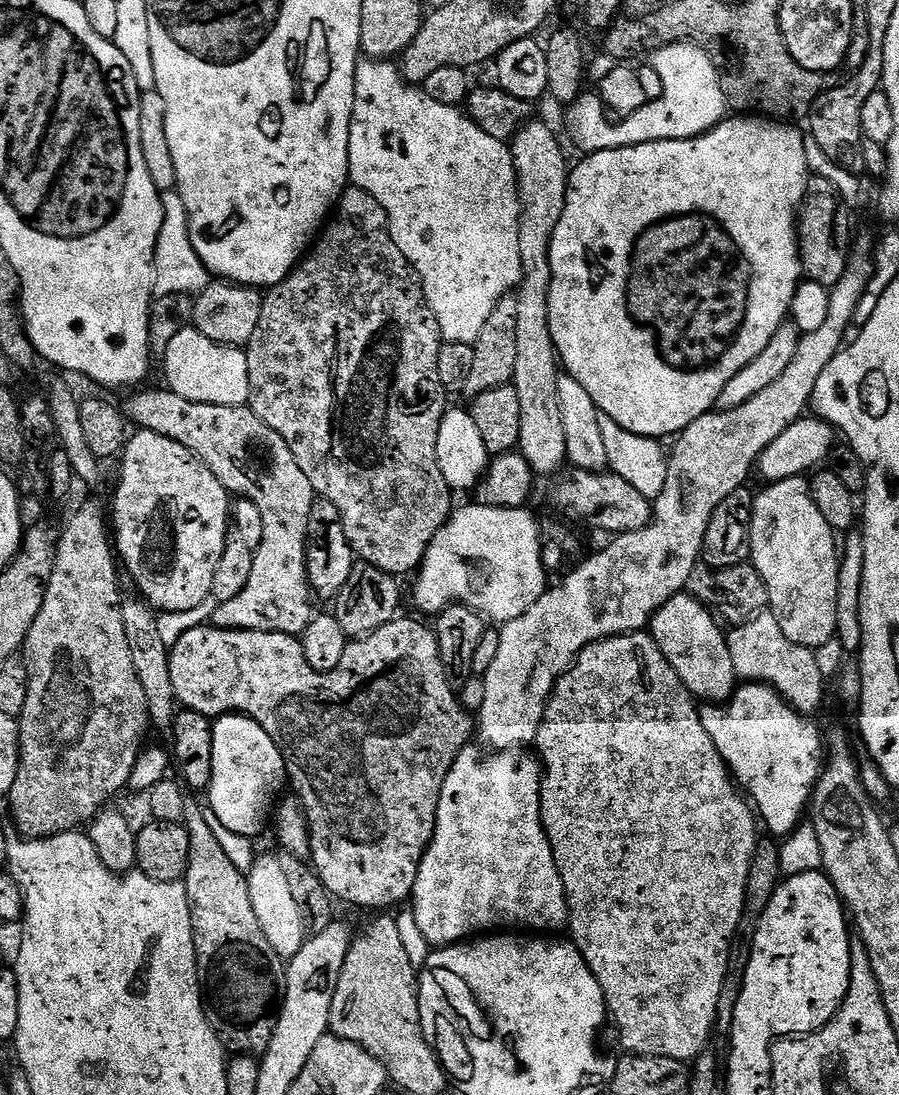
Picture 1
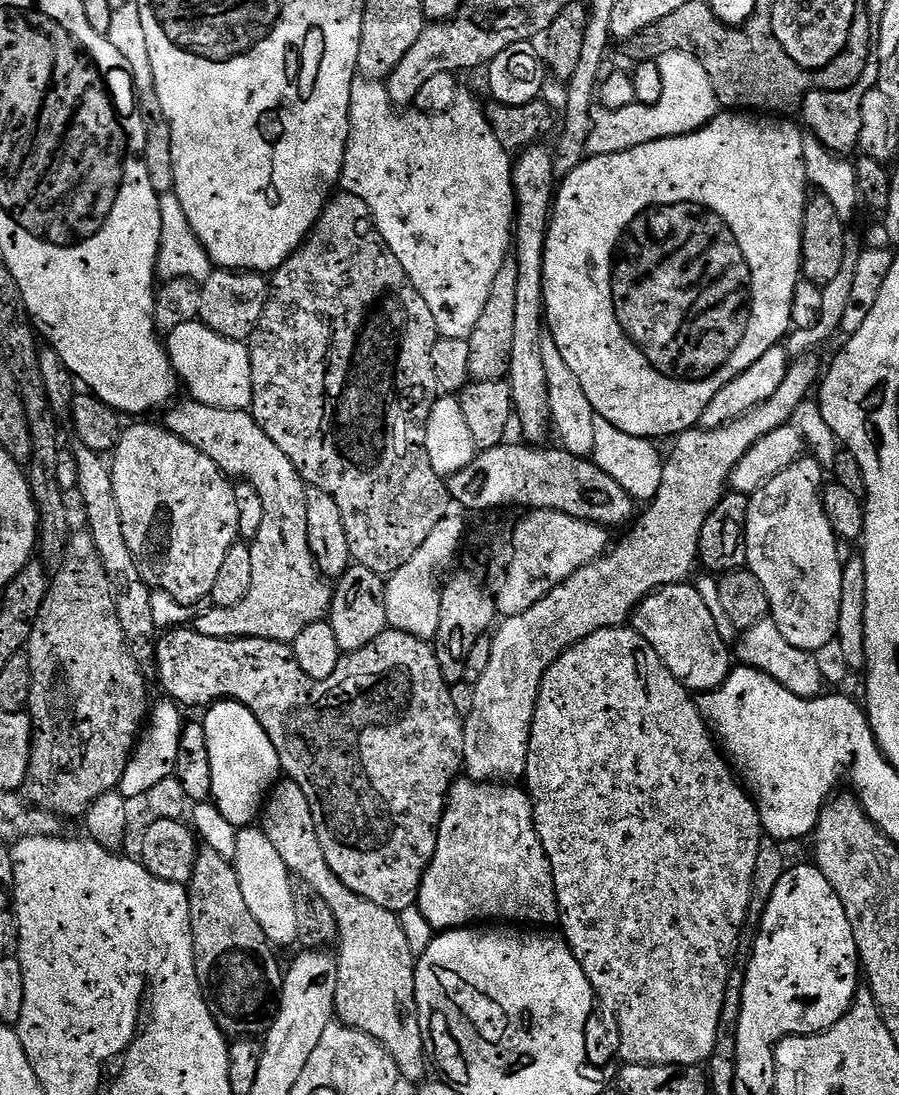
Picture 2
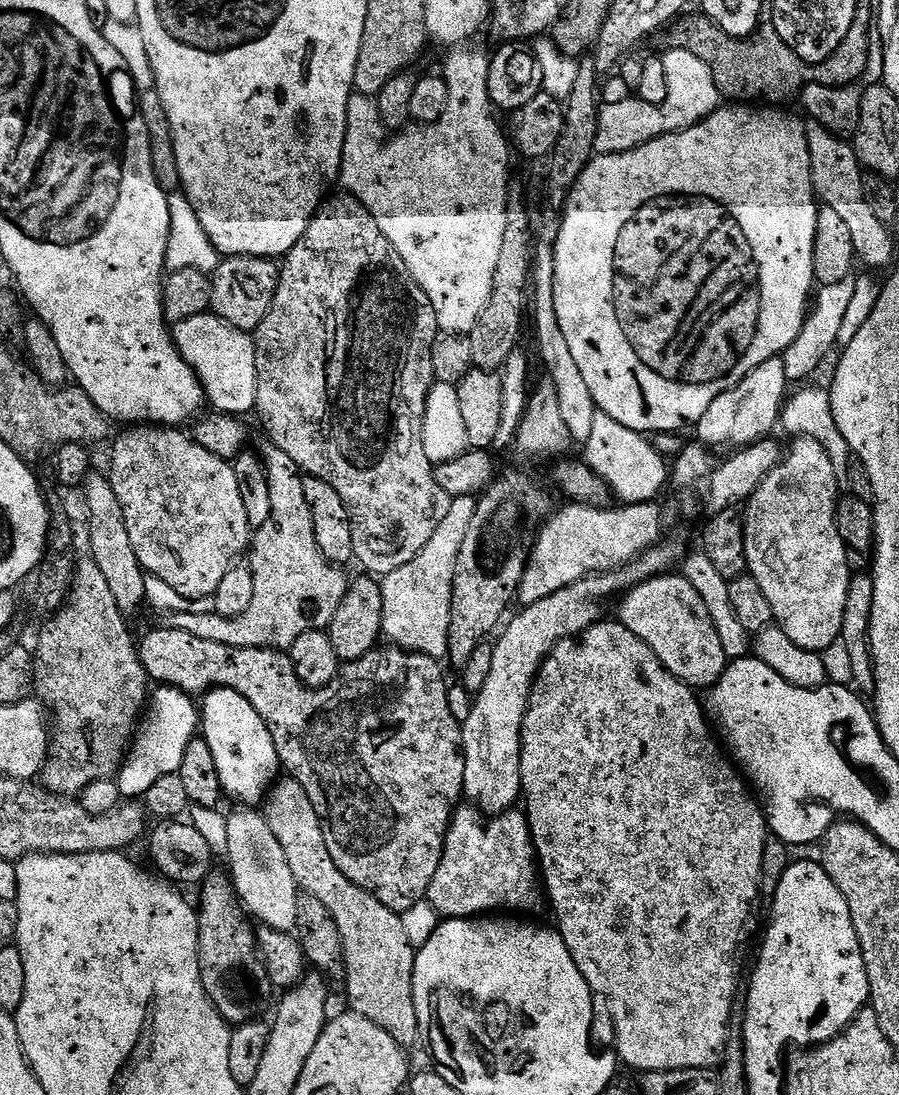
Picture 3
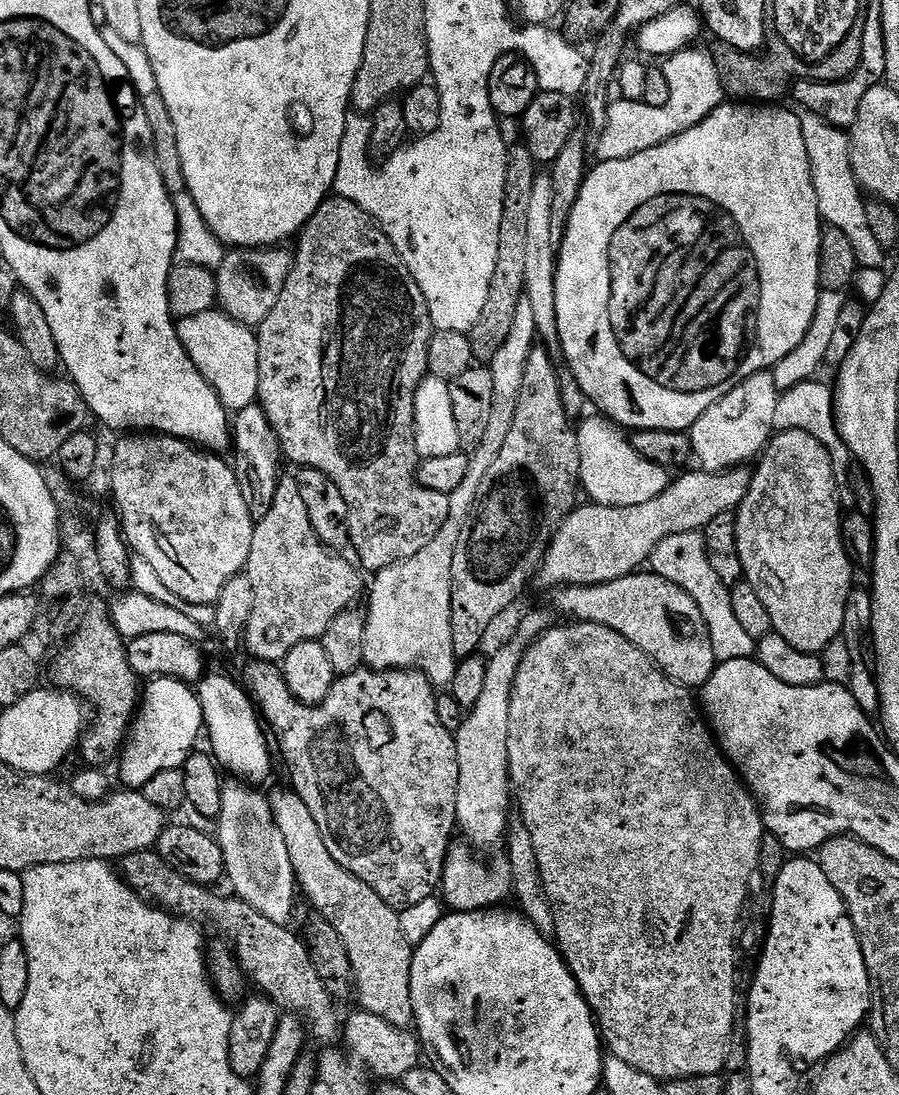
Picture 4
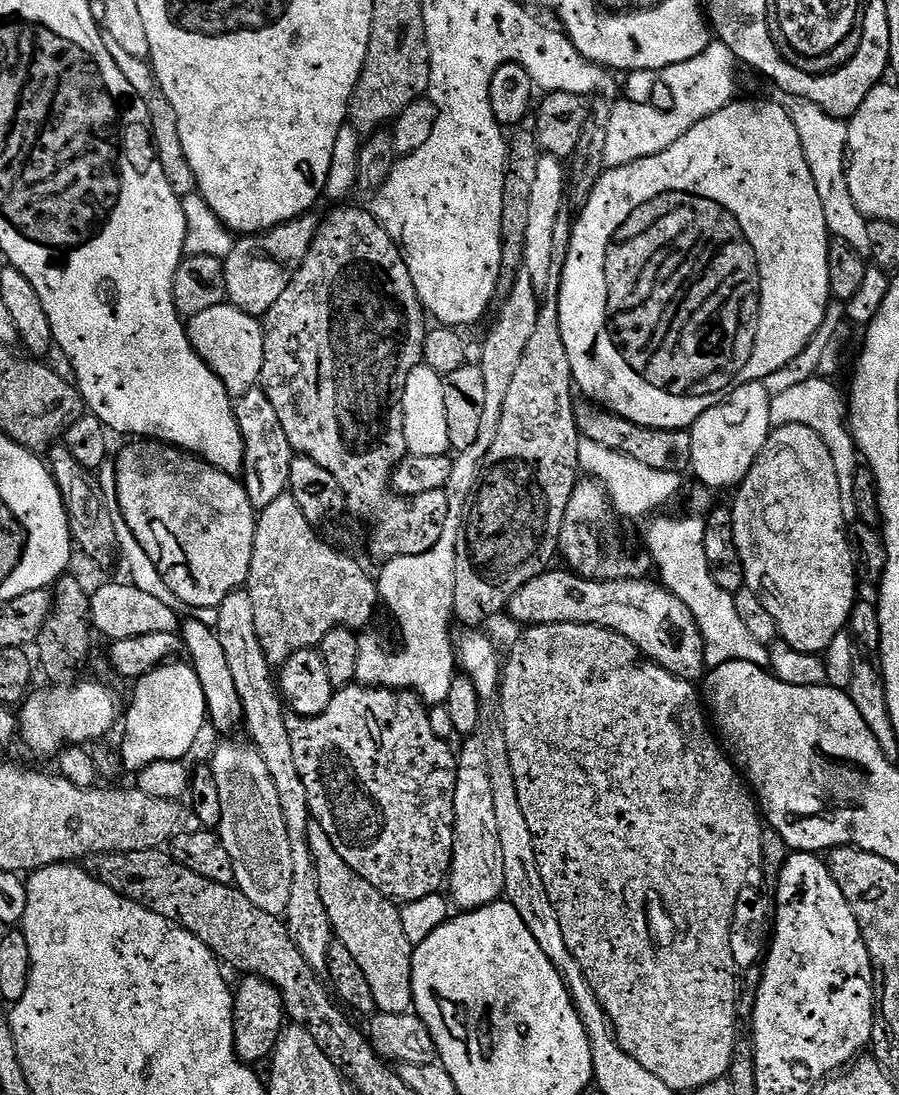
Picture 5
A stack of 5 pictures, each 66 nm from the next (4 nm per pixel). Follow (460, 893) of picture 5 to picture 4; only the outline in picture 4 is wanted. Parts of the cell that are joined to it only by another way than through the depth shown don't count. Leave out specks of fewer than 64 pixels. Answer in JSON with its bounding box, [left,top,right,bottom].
[454,612,553,849]

